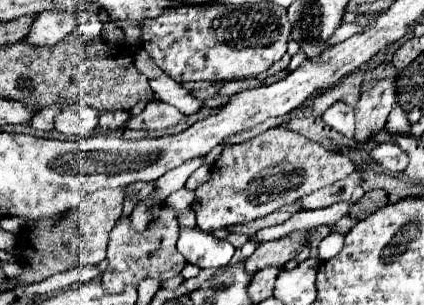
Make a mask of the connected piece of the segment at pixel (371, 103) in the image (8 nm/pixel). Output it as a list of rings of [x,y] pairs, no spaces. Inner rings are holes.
[[[385,77],[371,85],[371,89],[363,91],[359,101],[355,103],[355,139],[365,141],[371,133],[383,129],[389,111],[397,101],[395,91],[397,77]]]

